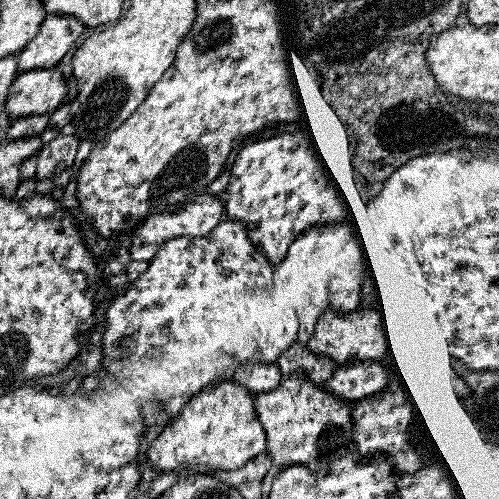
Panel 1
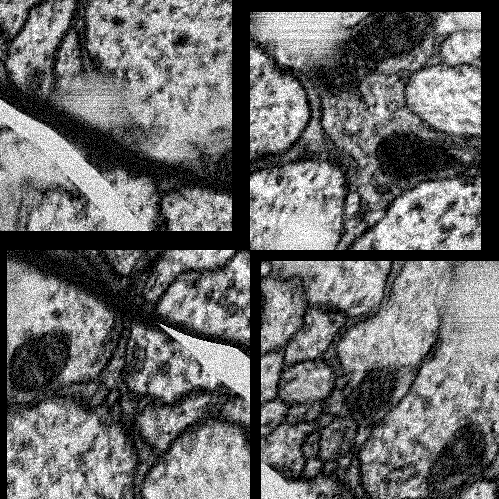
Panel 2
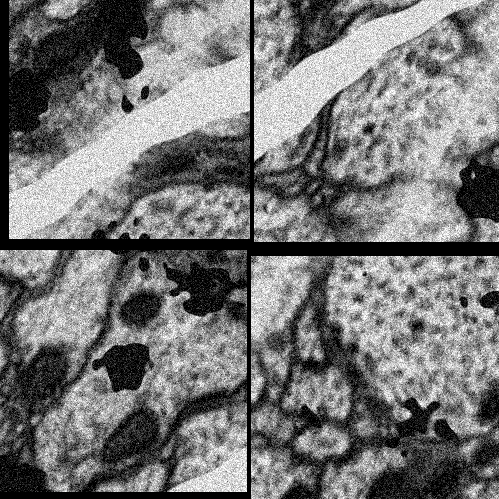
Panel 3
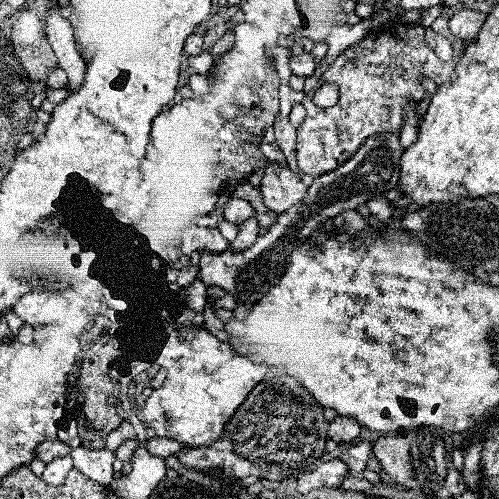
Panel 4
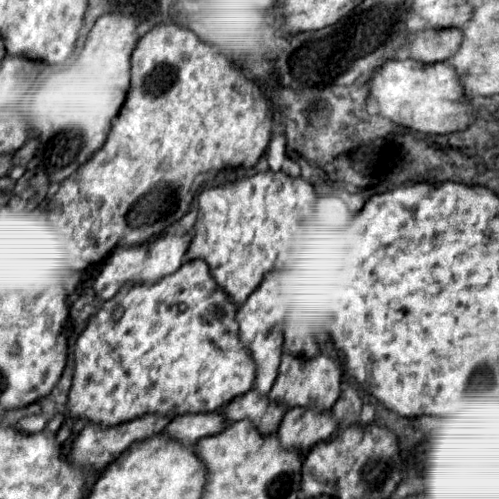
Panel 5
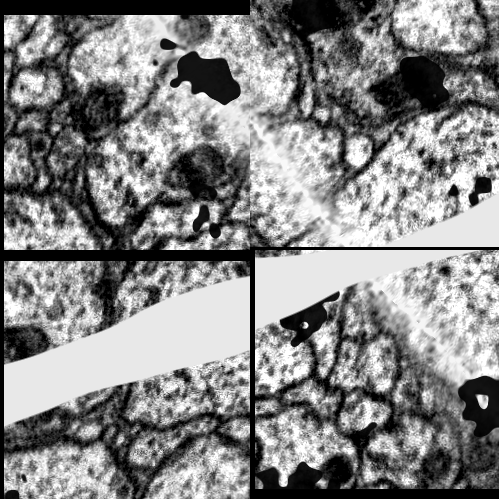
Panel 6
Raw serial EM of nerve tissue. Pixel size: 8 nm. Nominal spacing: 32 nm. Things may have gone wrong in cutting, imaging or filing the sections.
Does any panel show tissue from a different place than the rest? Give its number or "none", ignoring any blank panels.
4

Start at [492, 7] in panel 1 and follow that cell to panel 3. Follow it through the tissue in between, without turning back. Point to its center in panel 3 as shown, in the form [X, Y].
[182, 24]

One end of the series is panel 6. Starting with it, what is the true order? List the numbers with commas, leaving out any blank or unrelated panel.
6, 5, 3, 2, 1

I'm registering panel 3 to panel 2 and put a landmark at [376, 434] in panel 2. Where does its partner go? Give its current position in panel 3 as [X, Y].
[51, 414]

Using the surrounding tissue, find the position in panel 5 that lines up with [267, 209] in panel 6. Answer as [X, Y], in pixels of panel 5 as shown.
[224, 259]

